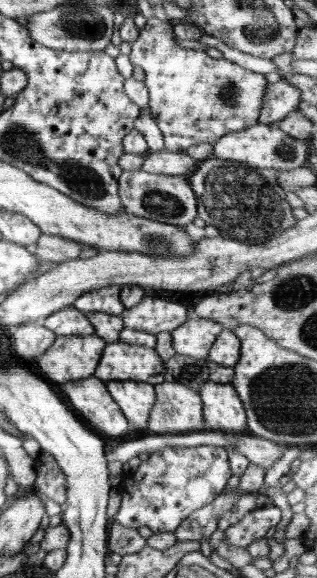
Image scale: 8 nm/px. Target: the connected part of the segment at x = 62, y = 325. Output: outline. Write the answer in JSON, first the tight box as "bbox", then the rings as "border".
{"bbox":[41,308,95,336],"border":[[[75,308],[59,310],[41,322],[56,336],[87,336],[95,333],[86,314]]]}

